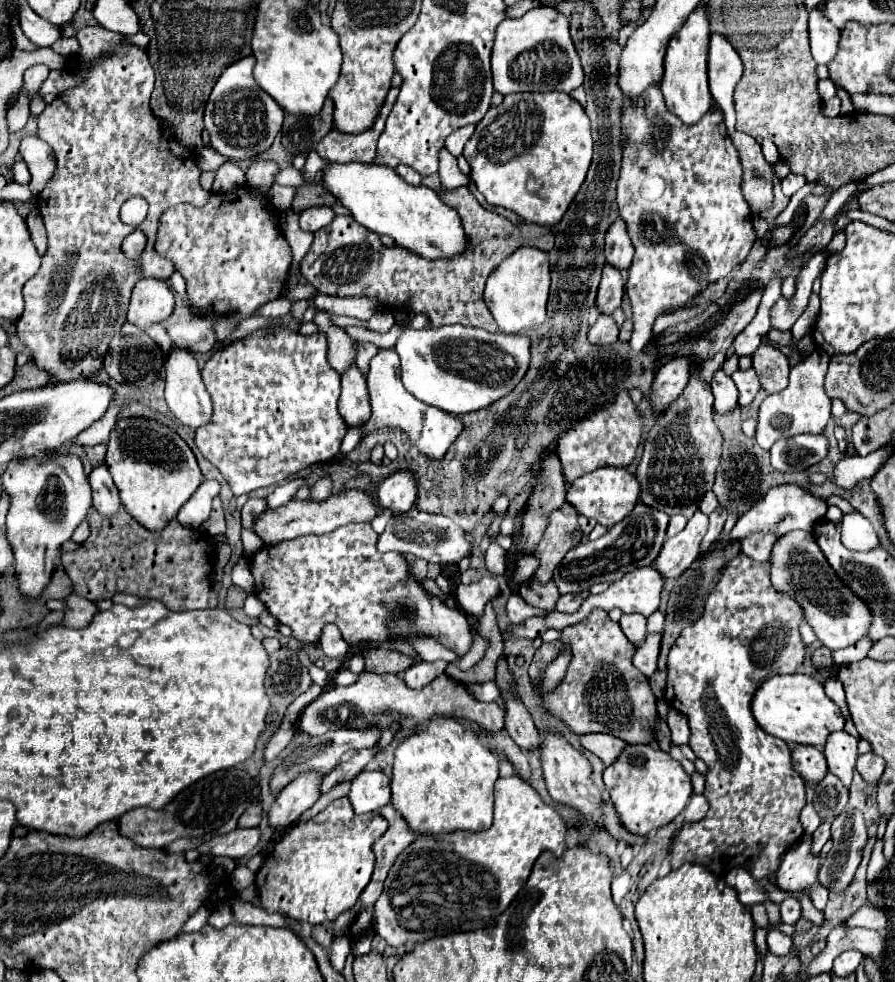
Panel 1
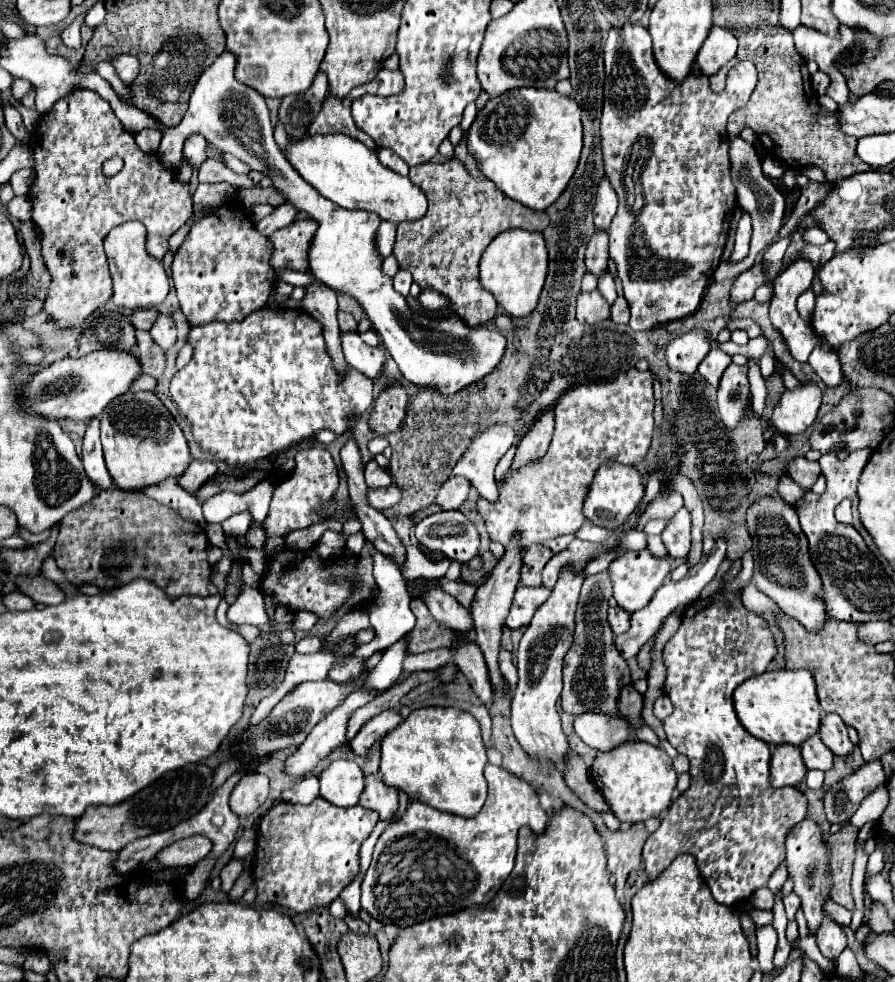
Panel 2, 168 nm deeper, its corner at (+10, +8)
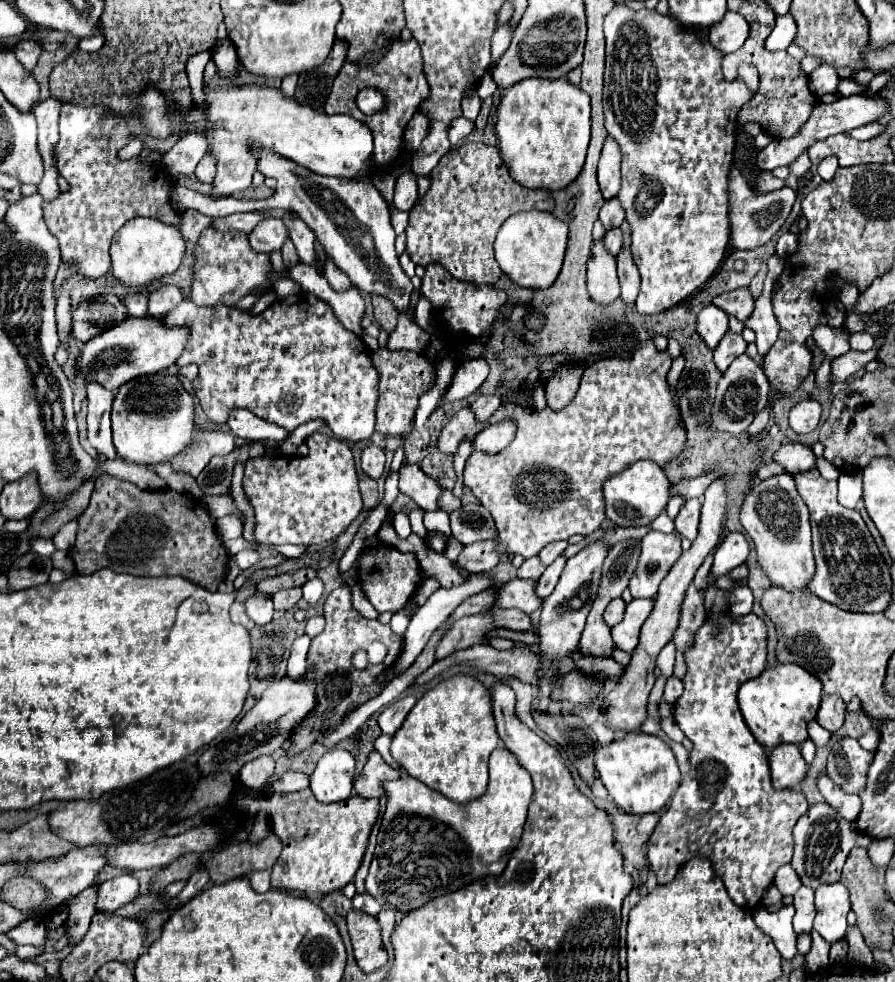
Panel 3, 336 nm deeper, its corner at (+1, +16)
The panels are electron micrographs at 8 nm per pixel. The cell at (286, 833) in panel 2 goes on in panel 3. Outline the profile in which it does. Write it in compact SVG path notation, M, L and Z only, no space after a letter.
M310 790L270 794L268 798L236 794L232 805L251 814L258 811L268 814L270 828L284 846L272 868L272 888L298 892L302 896L312 896L314 892L330 894L352 882L362 866L370 832L380 816L378 798L352 796L342 802L324 804L318 802Z

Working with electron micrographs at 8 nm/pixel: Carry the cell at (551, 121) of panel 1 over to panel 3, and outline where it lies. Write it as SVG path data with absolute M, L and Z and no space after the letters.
M526 78L504 90L496 108L494 134L498 140L500 156L508 166L510 176L518 184L532 190L562 190L574 182L584 168L586 148L590 142L590 96L578 86L570 84L568 78Z

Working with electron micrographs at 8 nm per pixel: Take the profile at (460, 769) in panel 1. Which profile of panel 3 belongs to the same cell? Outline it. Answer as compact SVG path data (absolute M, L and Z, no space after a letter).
M454 676L450 680L440 682L436 688L428 690L416 706L406 716L404 724L392 738L392 758L416 780L424 782L432 790L444 794L446 798L452 798L452 802L466 804L472 800L478 800L484 790L488 788L488 758L492 750L498 746L498 734L496 724L492 720L492 706L488 700L488 690L470 676Z

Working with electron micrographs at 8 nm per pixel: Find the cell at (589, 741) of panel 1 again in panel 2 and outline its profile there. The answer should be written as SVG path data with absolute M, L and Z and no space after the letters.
M587 712L575 718L577 736L591 748L599 752L609 752L619 744L629 740L631 724L625 716L603 716L595 712Z

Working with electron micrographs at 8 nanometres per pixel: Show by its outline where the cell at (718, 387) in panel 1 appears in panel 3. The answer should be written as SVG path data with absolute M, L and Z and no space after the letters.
M728 330L714 350L714 364L718 366L720 372L724 372L744 352L746 352L746 340L740 334Z

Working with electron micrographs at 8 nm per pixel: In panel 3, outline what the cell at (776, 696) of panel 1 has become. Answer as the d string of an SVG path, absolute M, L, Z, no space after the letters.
M778 664L776 668L766 668L758 678L744 682L738 690L738 704L740 704L742 716L748 724L748 728L752 730L752 734L756 736L756 740L760 740L760 744L766 746L768 750L778 746L778 744L786 744L786 742L802 744L808 738L806 726L808 726L808 722L812 722L816 718L820 702L822 702L820 680L798 664Z

